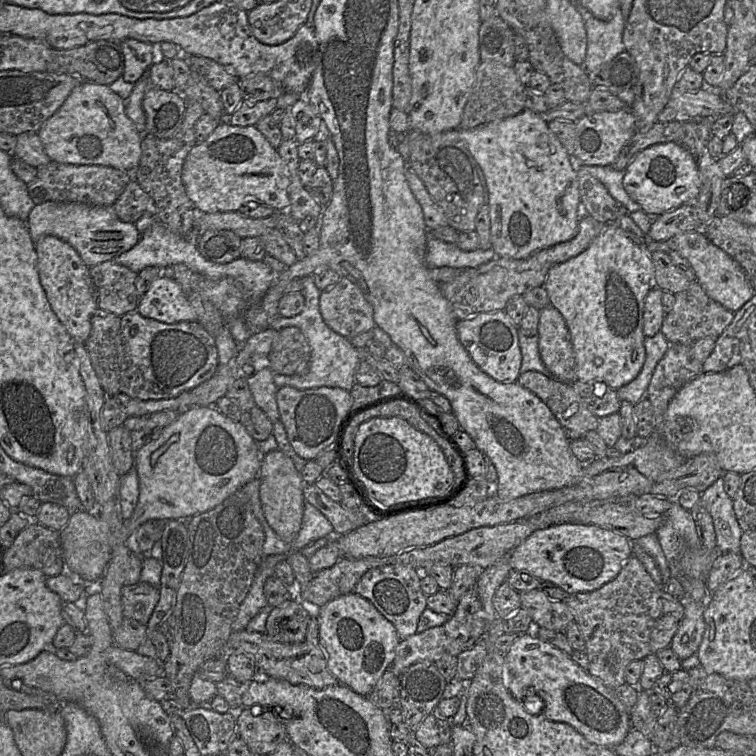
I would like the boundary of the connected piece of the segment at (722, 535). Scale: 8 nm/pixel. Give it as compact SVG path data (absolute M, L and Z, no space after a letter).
M722 477L701 493L700 503L711 515L718 552L741 553L740 540L743 531L735 516L733 500L724 490Z

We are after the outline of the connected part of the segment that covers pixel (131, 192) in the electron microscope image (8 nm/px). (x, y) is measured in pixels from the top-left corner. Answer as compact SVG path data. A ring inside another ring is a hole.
M133 177L112 207L118 218L127 223L136 223L144 214L157 215L153 199Z

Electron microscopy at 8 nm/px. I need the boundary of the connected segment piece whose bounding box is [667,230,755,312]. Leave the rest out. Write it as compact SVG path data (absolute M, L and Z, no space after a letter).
M701 230L679 233L667 240L669 247L679 252L693 267L696 281L710 300L736 312L755 294L752 283L741 265L723 249L713 244Z

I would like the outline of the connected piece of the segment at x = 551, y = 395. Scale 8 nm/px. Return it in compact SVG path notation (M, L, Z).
M537 371L522 373L517 382L537 395L552 411L570 440L596 430L599 418L587 407L573 384Z

